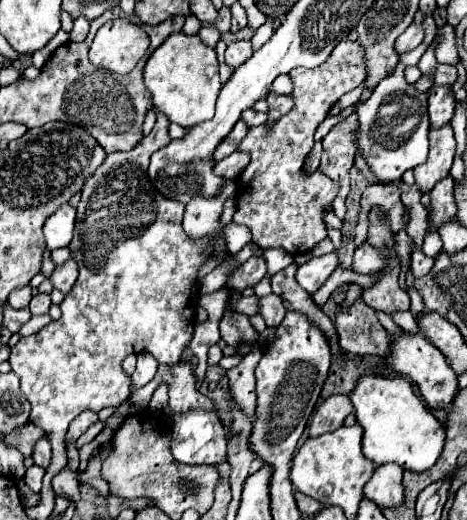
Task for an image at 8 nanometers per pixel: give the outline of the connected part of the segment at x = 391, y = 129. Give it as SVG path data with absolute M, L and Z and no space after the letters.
M397 65L391 77L385 77L373 91L371 99L357 105L359 115L359 151L373 171L377 183L397 183L403 173L425 163L429 151L429 115L427 95L419 93L403 77L405 67Z

